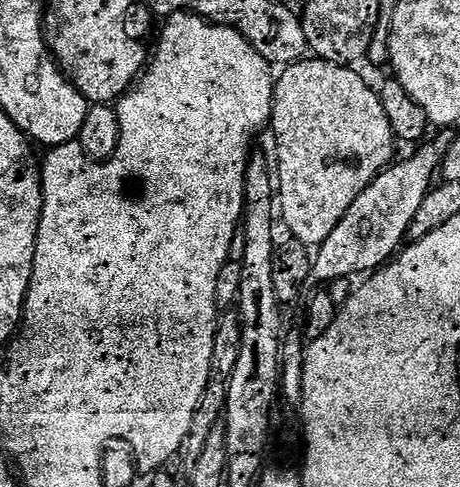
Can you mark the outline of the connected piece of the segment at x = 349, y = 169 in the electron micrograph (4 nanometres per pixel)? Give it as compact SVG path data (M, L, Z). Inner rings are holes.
M303 59L293 65L287 65L281 70L274 86L274 112L272 114L272 130L274 129L274 141L278 144L278 165L276 161L276 193L280 198L280 221L290 228L291 238L297 239L307 247L321 247L328 237L332 235L335 225L339 225L344 219L349 208L369 186L383 173L395 160L394 145L396 138L390 126L388 115L382 105L381 96L370 90L370 85L358 74L359 70L344 65L333 65L330 61L321 59Z

